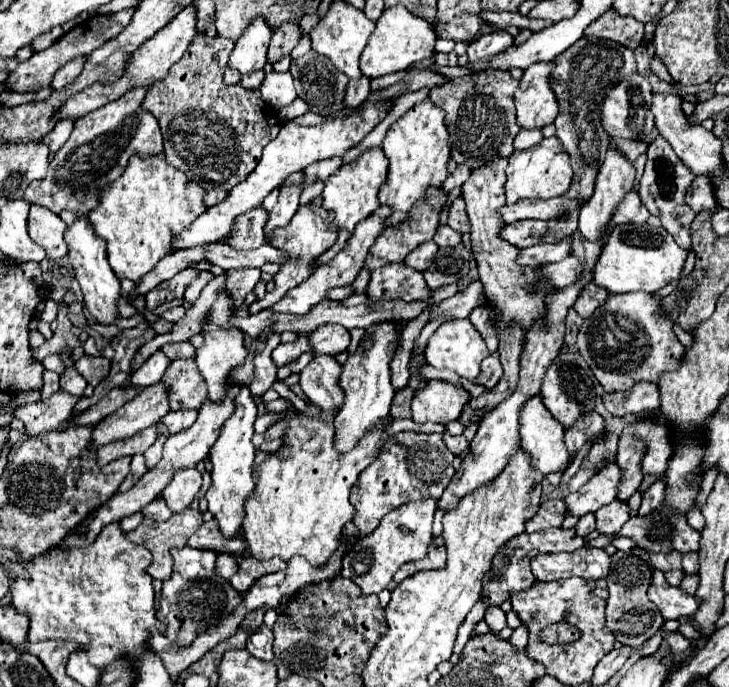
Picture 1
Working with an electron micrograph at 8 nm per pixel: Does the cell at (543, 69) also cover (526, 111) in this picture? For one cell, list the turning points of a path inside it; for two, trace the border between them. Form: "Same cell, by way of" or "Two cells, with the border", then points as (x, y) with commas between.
Same cell, by way of (539, 83), (538, 103)

